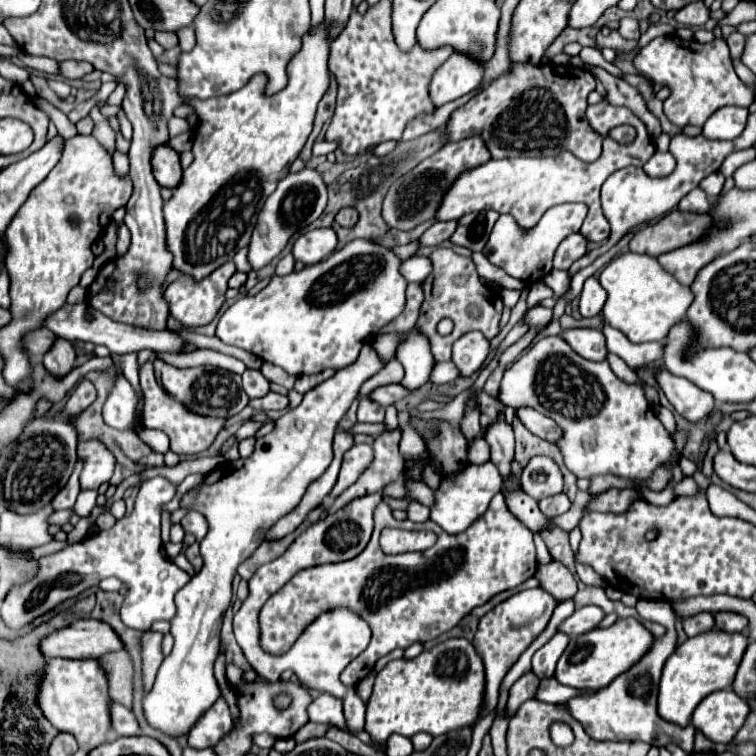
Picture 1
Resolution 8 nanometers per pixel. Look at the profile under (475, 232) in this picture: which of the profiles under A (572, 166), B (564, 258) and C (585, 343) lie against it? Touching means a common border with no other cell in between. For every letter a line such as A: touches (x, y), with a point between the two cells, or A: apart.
A: touches (479, 211)
B: apart
C: apart

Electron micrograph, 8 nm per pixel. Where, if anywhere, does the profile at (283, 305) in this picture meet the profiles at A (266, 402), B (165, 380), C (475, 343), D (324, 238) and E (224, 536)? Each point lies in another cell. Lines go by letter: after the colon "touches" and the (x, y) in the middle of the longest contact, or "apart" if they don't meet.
A: apart
B: apart
C: apart
D: touches (320, 260)
E: touches (357, 357)

